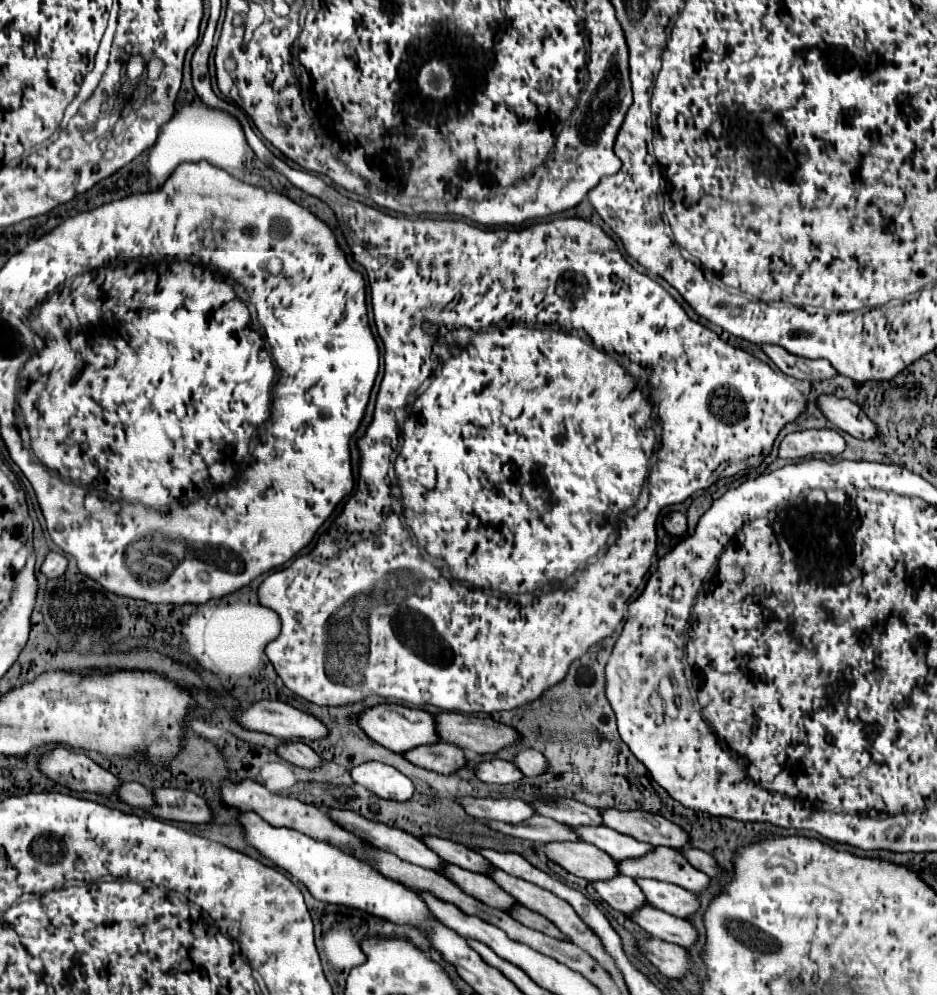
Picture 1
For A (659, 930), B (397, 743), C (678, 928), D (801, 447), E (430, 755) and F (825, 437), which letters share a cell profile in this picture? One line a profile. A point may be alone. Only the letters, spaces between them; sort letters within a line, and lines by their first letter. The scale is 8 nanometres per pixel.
A C
B
D F
E

